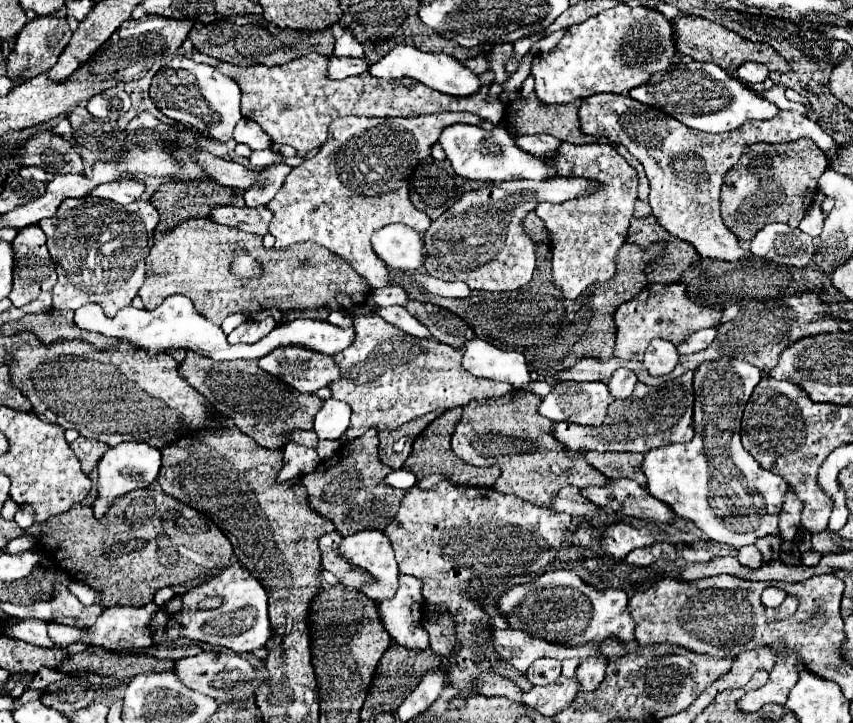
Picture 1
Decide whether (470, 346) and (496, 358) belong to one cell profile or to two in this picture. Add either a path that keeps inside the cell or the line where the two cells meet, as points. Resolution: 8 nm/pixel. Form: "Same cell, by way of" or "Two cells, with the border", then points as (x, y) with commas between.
Same cell, by way of (483, 356)

